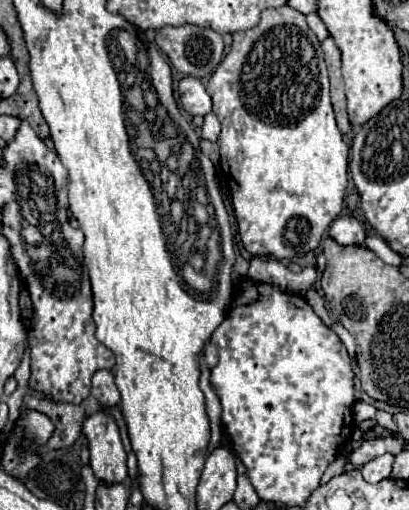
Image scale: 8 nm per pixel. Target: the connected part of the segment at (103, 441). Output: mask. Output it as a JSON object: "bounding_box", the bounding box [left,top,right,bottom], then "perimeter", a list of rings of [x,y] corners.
{"bounding_box":[83,413,127,485],"perimeter":[[[93,413],[83,421],[89,439],[91,469],[99,483],[115,485],[127,479],[127,453],[115,421],[105,413]]]}

